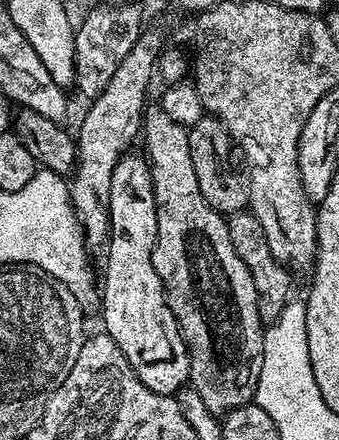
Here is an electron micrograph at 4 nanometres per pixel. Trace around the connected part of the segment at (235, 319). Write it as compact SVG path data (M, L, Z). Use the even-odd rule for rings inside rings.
M149 104L145 108L143 119L144 157L149 163L155 192L157 209L157 227L155 228L155 248L151 252L151 264L155 264L155 276L165 289L165 299L175 316L177 326L185 338L185 347L189 350L189 381L197 398L216 416L230 414L235 408L250 405L254 401L253 393L263 379L265 353L263 352L263 323L257 307L255 280L247 272L247 264L235 252L231 244L229 223L226 215L221 214L207 200L203 200L203 191L199 189L199 179L195 177L195 168L191 168L191 148L189 131L181 126L160 104Z

